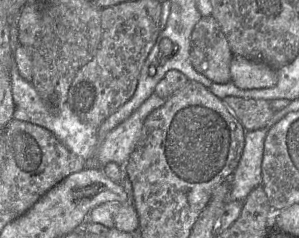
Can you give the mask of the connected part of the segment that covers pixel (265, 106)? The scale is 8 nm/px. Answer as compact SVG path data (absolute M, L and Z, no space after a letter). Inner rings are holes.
M225 97L222 99L229 110L238 118L246 131L265 128L275 111L267 100Z

